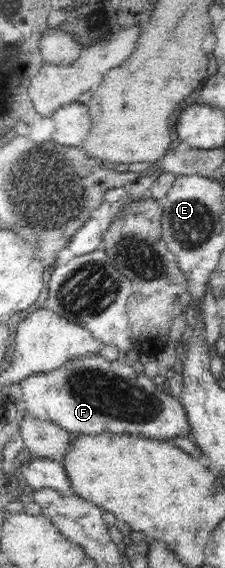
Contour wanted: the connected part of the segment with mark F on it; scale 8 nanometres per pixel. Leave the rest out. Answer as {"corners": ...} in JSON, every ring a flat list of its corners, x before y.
{"corners":[[99,354,76,357,47,373,28,375,19,382,19,386,27,412,32,417,52,422,68,433,94,436,110,432,169,442,175,437,190,434,186,409,180,400,161,390,153,380,138,374,132,365,122,359,108,361]]}

